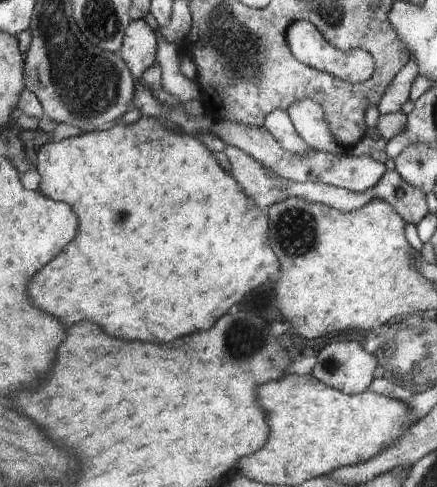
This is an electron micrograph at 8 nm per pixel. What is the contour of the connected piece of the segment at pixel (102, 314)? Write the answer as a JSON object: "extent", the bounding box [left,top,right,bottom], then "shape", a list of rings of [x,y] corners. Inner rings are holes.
{"extent":[30,117,278,343],"shape":[[[156,117],[142,118],[136,123],[119,123],[111,125],[105,129],[85,132],[79,136],[72,136],[61,142],[47,143],[39,153],[37,159],[37,171],[41,174],[40,189],[54,199],[66,201],[74,205],[74,211],[80,217],[80,233],[74,239],[74,245],[62,253],[54,263],[50,263],[34,281],[30,283],[30,297],[32,303],[46,311],[56,315],[62,323],[74,325],[78,321],[92,321],[104,327],[104,331],[112,337],[124,339],[124,341],[150,341],[150,343],[172,343],[180,337],[190,335],[192,331],[198,329],[212,329],[216,321],[240,299],[256,289],[262,283],[268,283],[274,273],[278,273],[278,257],[270,247],[266,247],[266,231],[268,231],[268,221],[266,215],[260,207],[256,207],[250,197],[244,193],[242,185],[224,167],[218,163],[214,156],[214,151],[210,151],[194,134],[174,131],[167,128]]]}

